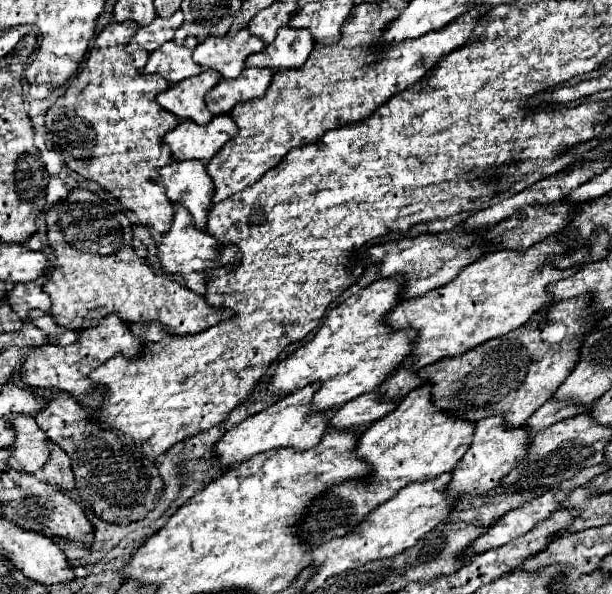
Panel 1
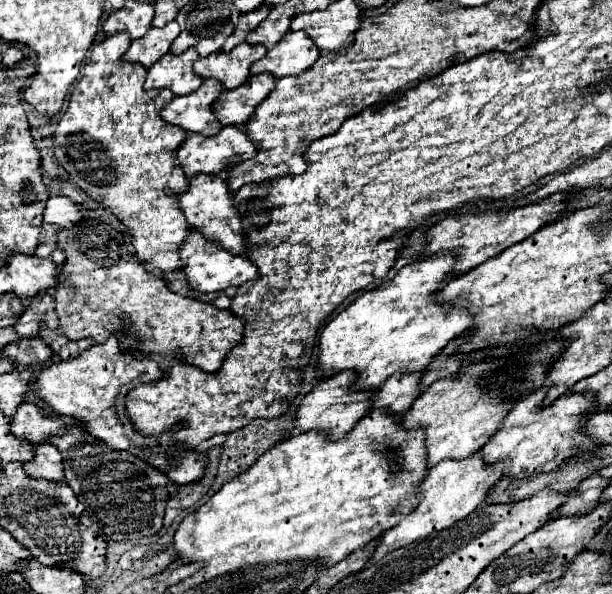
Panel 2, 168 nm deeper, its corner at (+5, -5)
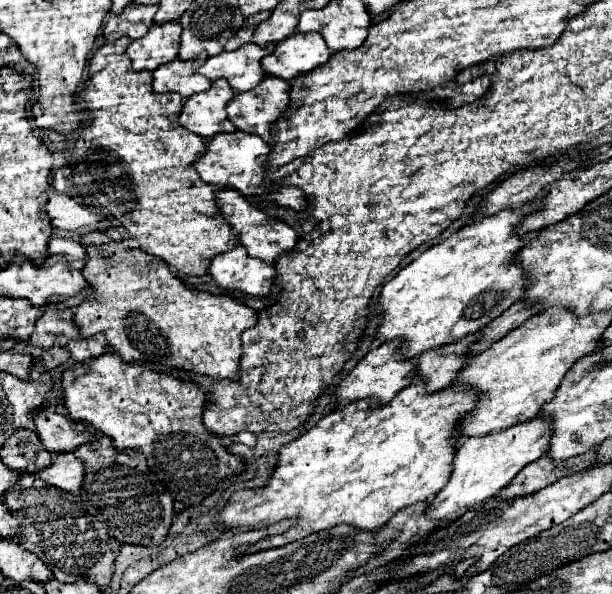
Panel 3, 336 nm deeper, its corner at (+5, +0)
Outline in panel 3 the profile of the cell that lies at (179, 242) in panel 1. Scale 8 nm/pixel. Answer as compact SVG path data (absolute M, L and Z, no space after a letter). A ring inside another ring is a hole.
M244 245L216 255L208 273L218 287L250 295L268 295L274 279L274 267L262 259L252 259L244 251Z

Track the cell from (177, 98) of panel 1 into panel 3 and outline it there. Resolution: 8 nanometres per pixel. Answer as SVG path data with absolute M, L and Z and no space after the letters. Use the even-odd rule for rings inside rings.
M216 79L208 91L192 95L184 101L184 107L176 121L188 131L200 137L212 137L216 133L230 133L236 127L228 121L226 103L234 97L226 79Z

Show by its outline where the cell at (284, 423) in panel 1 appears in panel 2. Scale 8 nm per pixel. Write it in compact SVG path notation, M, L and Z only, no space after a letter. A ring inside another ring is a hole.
M352 370L336 372L334 376L322 380L310 394L306 394L306 398L302 400L302 404L296 412L296 420L294 420L296 434L306 432L306 430L326 430L326 432L330 432L332 440L346 436L354 428L354 424L362 416L368 414L368 396L372 396L372 392L374 392L374 390L348 392L348 384L352 384Z

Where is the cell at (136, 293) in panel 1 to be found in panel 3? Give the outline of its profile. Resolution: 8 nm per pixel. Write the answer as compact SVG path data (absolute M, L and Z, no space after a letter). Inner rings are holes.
M86 251L88 259L82 269L84 279L90 283L92 297L80 303L74 311L74 323L82 337L92 337L102 333L108 345L128 363L152 363L156 371L170 373L172 369L188 369L204 373L214 379L238 379L238 361L242 355L240 333L256 325L258 313L244 303L228 295L210 295L196 289L186 289L186 285L170 273L164 261L158 263L104 263L100 267L100 255L96 251Z

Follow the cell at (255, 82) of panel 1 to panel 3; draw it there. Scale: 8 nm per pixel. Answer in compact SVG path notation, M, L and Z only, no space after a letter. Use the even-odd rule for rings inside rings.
M266 75L260 87L236 93L232 103L226 105L228 119L236 129L256 133L266 139L266 143L272 143L270 127L282 115L284 107L288 107L288 87L288 81Z

